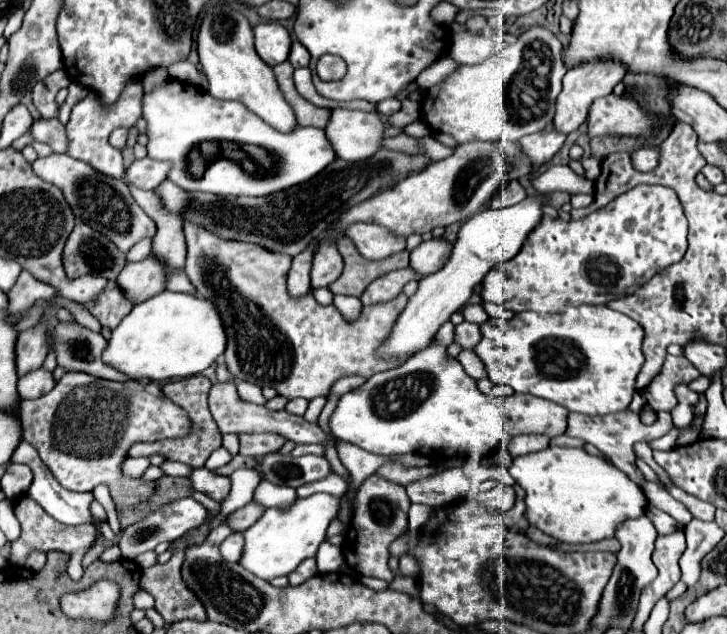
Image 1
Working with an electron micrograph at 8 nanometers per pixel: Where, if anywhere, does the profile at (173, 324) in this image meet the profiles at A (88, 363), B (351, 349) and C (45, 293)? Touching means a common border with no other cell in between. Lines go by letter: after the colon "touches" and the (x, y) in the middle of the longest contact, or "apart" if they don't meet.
A: touches (111, 365)
B: touches (220, 317)
C: apart

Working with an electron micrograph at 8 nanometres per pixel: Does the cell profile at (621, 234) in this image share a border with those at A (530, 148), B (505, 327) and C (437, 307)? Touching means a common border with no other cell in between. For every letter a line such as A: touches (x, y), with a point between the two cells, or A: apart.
A: apart
B: touches (537, 312)
C: touches (517, 253)

